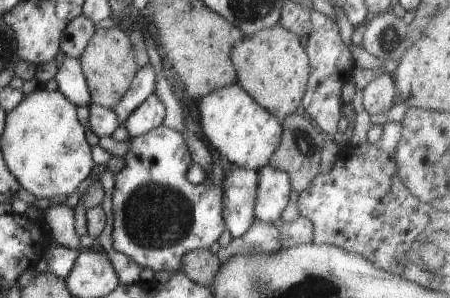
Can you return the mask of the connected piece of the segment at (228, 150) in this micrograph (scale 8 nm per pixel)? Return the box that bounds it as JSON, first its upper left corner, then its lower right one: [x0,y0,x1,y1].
[197,81,281,171]

